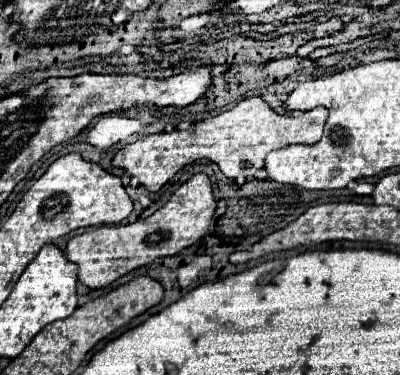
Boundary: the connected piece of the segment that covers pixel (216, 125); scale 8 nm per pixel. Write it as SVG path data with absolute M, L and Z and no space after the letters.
M247 97L239 101L233 109L199 121L187 131L139 137L135 143L127 145L119 155L113 157L113 165L137 177L139 183L149 191L159 191L179 169L197 159L209 159L217 163L221 173L229 179L237 179L239 175L249 179L255 175L257 169L263 167L267 153L293 143L317 143L323 135L325 119L327 109L323 107L289 117L275 113L261 97Z

